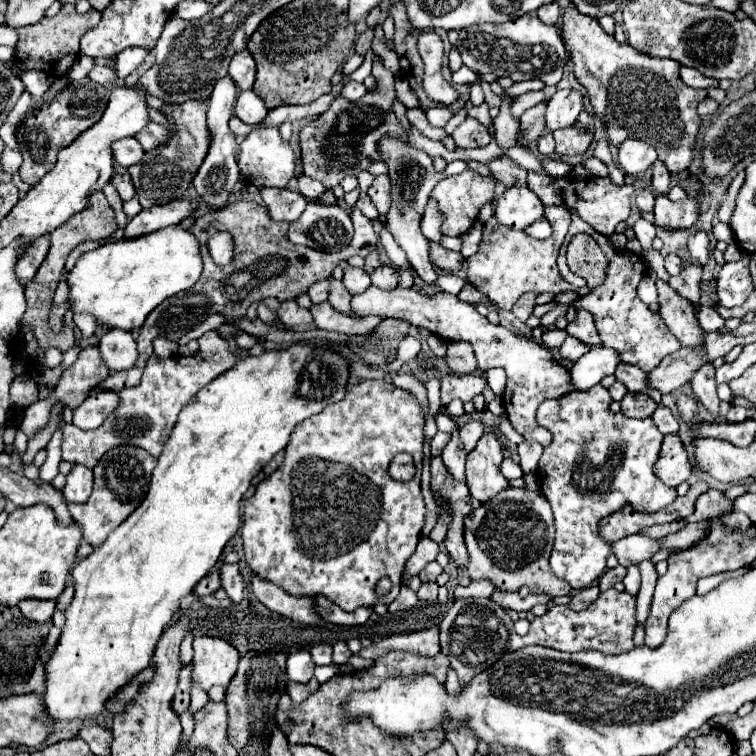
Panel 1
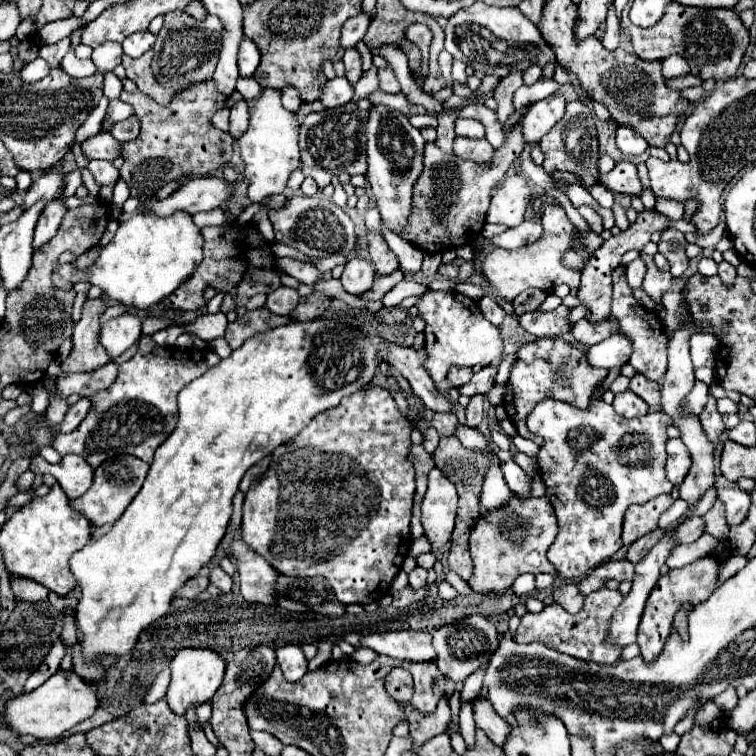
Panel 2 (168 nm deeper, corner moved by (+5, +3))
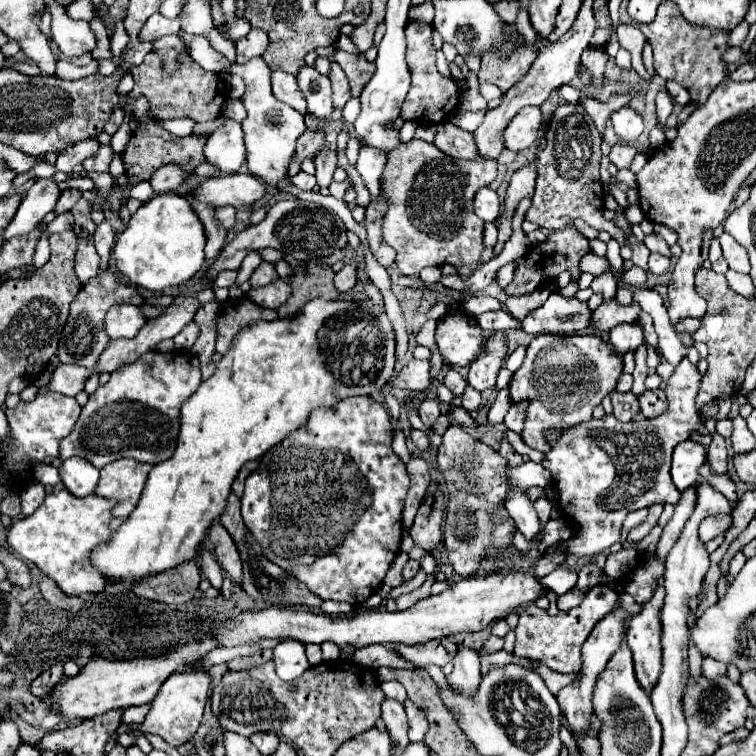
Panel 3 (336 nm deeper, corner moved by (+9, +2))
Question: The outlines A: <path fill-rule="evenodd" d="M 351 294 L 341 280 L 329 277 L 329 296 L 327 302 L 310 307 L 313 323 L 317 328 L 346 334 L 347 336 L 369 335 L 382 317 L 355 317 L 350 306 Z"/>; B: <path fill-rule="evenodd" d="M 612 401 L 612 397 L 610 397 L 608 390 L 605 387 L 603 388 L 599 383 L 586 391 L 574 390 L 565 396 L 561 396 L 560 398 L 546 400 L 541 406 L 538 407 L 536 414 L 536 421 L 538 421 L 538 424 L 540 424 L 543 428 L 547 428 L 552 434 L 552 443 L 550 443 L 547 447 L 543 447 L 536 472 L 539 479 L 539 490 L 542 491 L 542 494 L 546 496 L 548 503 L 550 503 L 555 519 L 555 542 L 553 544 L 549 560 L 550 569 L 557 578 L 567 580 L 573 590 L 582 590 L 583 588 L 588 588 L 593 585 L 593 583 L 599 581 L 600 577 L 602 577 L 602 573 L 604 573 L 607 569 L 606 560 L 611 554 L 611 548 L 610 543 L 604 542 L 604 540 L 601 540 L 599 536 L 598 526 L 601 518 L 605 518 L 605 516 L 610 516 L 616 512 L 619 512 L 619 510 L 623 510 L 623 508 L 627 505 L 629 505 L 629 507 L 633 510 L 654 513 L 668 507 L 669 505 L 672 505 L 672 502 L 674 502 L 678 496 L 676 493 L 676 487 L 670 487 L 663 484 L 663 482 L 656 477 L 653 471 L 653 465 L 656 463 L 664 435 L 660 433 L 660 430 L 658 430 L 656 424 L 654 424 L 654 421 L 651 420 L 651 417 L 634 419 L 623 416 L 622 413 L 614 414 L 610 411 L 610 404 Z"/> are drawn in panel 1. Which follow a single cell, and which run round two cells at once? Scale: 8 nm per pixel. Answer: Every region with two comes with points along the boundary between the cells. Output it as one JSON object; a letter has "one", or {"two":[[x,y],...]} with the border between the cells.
{"A":{"two":[[327,300],[335,309],[354,317]]},"B":"one"}

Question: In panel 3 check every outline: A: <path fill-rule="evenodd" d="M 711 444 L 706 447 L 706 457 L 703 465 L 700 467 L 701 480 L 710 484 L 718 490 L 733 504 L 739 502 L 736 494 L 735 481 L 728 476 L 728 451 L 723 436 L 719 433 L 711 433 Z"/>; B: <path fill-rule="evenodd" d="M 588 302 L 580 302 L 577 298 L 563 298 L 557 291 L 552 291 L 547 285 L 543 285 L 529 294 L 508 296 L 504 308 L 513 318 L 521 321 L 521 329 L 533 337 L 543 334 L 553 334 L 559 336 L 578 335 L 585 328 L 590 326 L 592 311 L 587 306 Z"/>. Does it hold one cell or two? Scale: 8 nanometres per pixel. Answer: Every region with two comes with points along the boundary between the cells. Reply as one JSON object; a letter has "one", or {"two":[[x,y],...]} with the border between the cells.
{"A":{"two":[[707,459],[709,468],[713,472],[727,475]]},"B":{"two":[[552,291],[541,305],[531,309],[520,320]]}}

